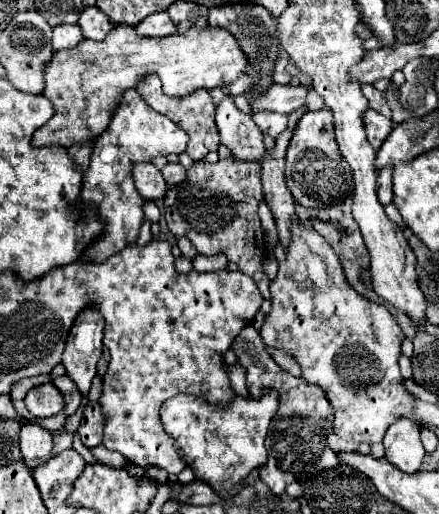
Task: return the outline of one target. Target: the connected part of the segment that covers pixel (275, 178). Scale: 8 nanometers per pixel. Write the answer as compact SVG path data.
M299 107L297 111L289 113L289 121L287 121L287 131L283 131L277 139L275 139L275 147L267 151L265 159L263 159L263 193L265 199L273 211L273 217L277 221L277 231L279 231L279 241L283 243L283 247L289 245L289 221L295 217L295 201L285 185L283 179L283 169L285 169L285 151L287 145L291 141L293 129L297 125L297 121L301 119L301 115L309 111L307 107Z

